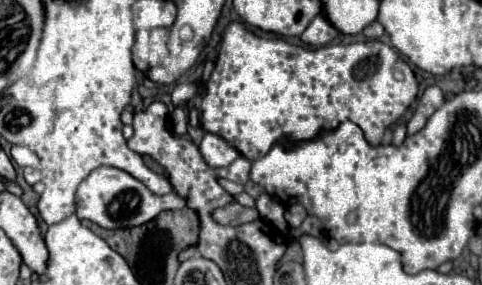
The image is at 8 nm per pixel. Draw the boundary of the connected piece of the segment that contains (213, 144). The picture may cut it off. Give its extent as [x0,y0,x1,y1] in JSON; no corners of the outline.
[200,133,240,167]

